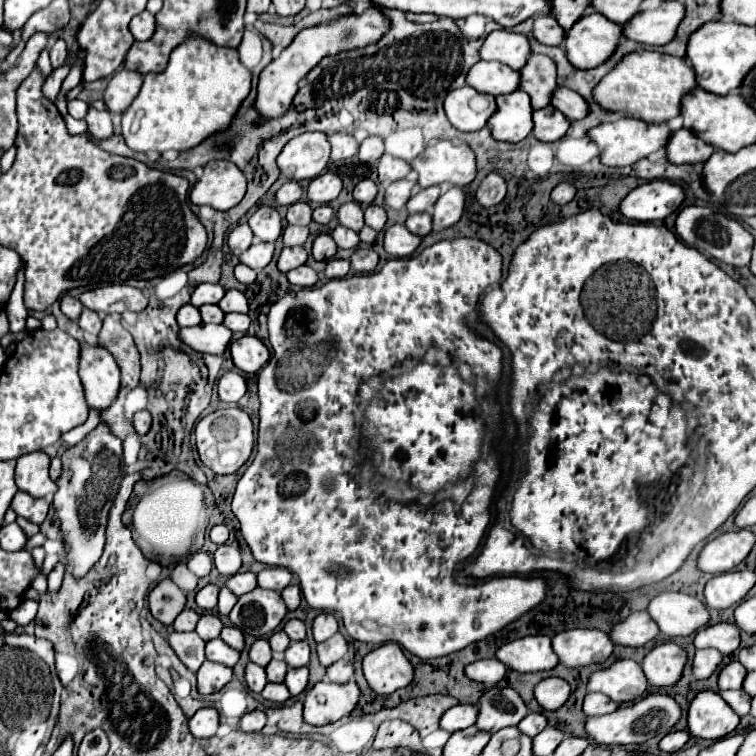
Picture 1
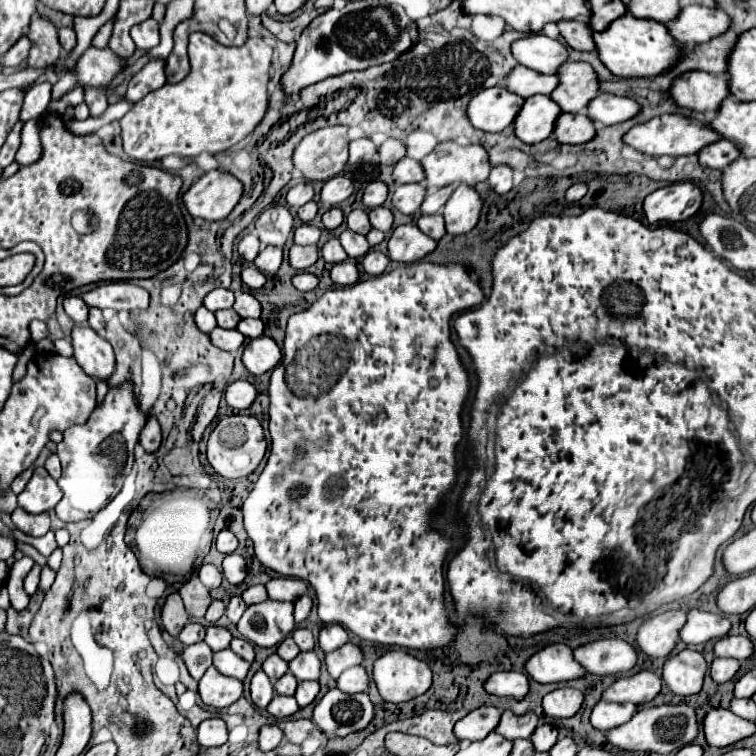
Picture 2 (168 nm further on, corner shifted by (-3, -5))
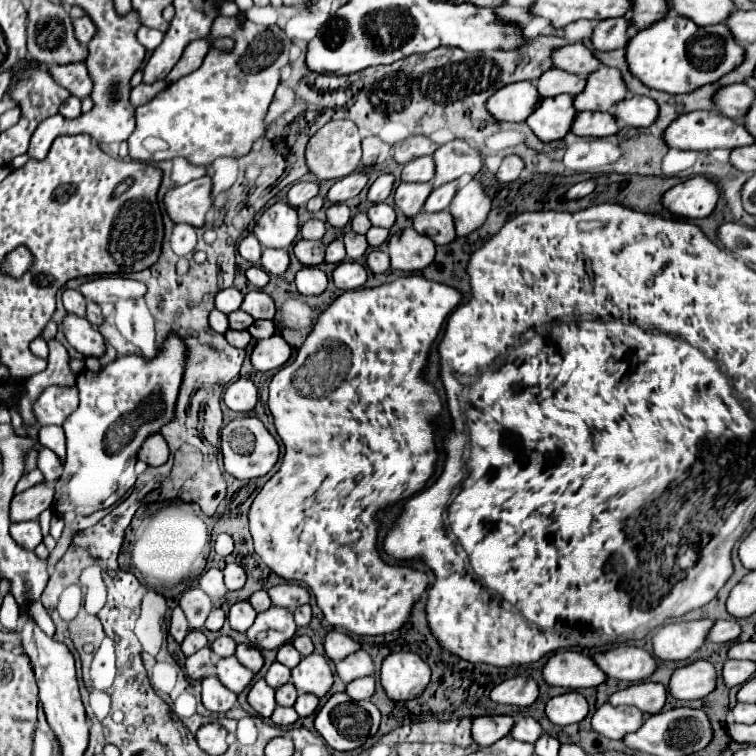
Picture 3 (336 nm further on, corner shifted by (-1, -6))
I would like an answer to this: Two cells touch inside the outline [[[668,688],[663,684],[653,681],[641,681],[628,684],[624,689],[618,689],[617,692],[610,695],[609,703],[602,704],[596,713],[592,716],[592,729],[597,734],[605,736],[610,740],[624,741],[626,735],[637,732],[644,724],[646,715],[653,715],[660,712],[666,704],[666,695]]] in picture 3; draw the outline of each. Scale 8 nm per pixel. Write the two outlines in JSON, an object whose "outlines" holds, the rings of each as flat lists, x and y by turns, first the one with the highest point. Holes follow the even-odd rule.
{"outlines":[[[641,681,628,684,624,689,610,695,612,706,634,706,646,715,660,712,666,704,668,688,653,681]],[[605,703,592,716,592,729,610,740,624,741,626,735,637,732,646,714,634,706,612,706]]]}

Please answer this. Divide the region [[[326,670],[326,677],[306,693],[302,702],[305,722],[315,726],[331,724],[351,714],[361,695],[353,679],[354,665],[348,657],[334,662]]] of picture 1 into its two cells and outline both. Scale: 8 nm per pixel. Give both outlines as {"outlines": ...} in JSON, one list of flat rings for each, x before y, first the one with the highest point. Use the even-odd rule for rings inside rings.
{"outlines":[[[342,658,341,661,334,662,326,668,326,679,336,684,345,684,354,677,354,665,348,659]],[[324,678,304,697,304,720,315,726,337,722,356,709,360,695,359,685,354,679,345,684,336,684]]]}

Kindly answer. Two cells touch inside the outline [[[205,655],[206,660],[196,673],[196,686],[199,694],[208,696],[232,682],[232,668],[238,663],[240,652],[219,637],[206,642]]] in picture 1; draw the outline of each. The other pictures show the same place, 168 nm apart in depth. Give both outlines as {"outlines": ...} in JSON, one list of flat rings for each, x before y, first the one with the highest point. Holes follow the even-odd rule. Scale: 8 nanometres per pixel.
{"outlines":[[[221,637,206,642,205,655,210,662,216,662,228,666,228,668,233,668,240,659,240,652,223,642]],[[207,659,203,662,201,668,199,668,196,676,197,691,203,696,208,696,213,694,213,692,219,692,229,682,231,683,234,677,232,668,216,662,210,662]]]}

